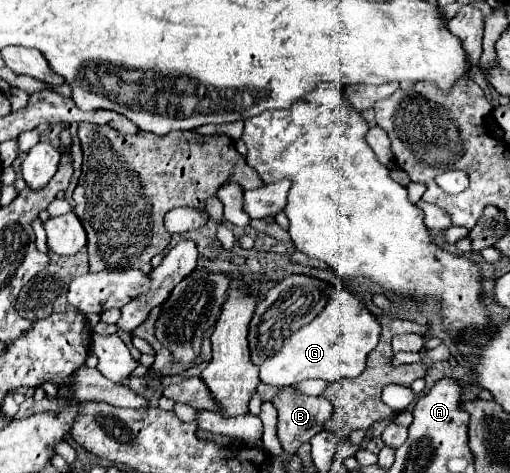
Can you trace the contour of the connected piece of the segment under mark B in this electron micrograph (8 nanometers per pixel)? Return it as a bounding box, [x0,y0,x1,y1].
[272,386,334,454]

